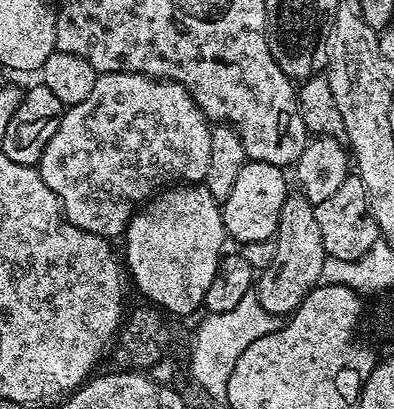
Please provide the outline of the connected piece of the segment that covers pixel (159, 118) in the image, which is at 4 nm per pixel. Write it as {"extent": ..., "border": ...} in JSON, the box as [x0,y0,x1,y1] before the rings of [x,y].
{"extent":[39,71,211,241],"border":[[[120,71],[110,75],[98,74],[91,93],[80,103],[70,106],[63,118],[59,121],[59,129],[55,129],[55,137],[47,141],[47,149],[43,149],[43,157],[39,164],[39,170],[43,181],[47,181],[47,189],[59,197],[63,213],[69,219],[71,225],[83,229],[87,233],[95,233],[110,241],[124,236],[130,219],[137,214],[139,208],[146,201],[153,198],[162,189],[168,189],[174,185],[197,185],[207,177],[207,165],[211,154],[211,123],[205,114],[199,109],[199,105],[189,95],[189,91],[183,85],[168,79],[151,79],[148,75],[133,75],[129,71]]]}

